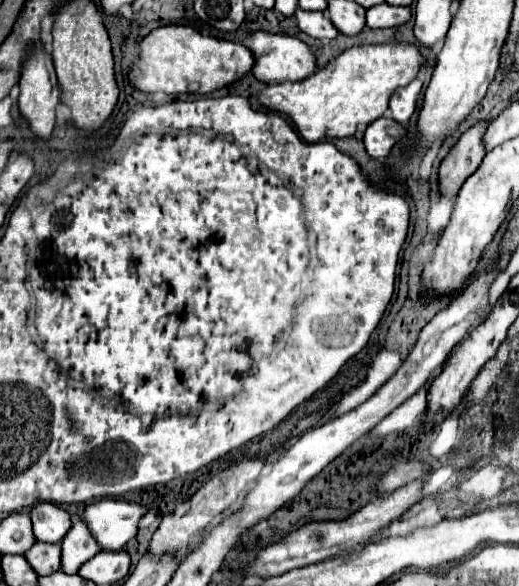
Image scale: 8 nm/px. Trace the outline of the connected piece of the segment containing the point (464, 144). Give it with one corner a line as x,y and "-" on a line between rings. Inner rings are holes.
479,120
475,126
465,130
457,144
443,158
439,168
441,194
457,194
463,182
479,168
483,156
487,154
483,146
483,136
489,122

